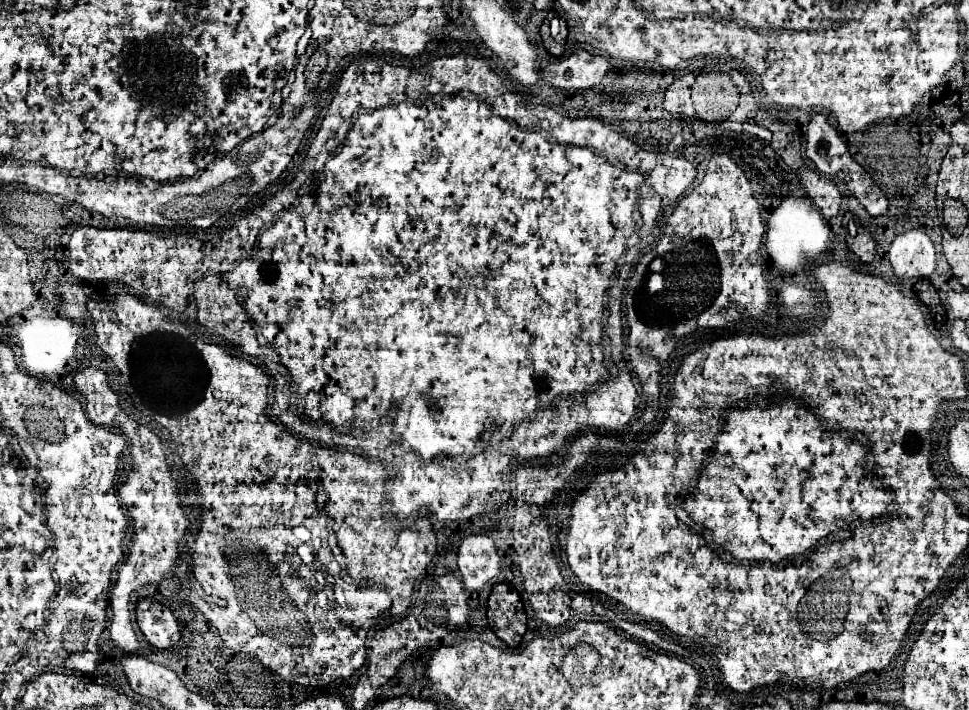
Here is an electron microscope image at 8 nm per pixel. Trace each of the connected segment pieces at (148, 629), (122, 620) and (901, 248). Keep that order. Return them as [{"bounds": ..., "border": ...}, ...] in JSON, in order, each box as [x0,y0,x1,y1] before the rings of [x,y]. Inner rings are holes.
[{"bounds":[137,599,181,649],"border":[[[141,599],[137,603],[137,625],[145,639],[157,649],[169,649],[179,643],[181,631],[173,613],[151,599]]]},{"bounds":[107,613,138,655],"border":[[[115,613],[115,619],[111,620],[111,629],[107,629],[109,639],[113,645],[123,653],[131,655],[137,652],[138,639],[132,628],[131,613]]]},{"bounds":[889,229,935,279],"border":[[[911,229],[893,239],[889,261],[899,279],[929,277],[935,271],[935,249],[921,229]]]}]

